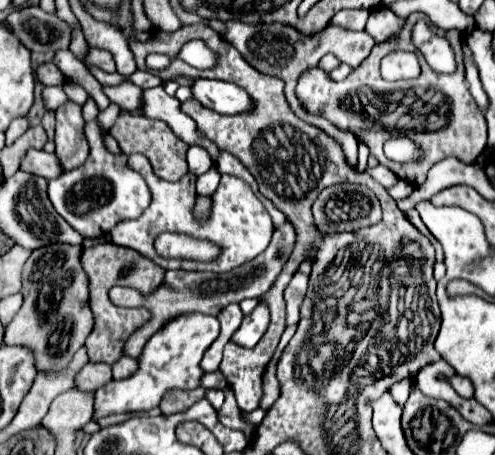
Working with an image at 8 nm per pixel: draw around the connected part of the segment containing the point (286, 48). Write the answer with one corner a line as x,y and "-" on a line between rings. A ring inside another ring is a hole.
273,22
273,24
237,24
237,26
229,26
227,24
227,32
225,32
225,40
229,40
239,52
241,56
245,56
245,60
249,64
263,64
261,70
273,74
273,76
287,76
287,102
293,106
293,110
297,112
297,116
301,118
301,108
303,104
299,102
297,94
295,94
295,86
297,80
301,78
301,74
309,68
315,68
317,62
325,56
325,54
335,54
341,62
349,64
351,68
357,68
369,54
373,44
373,38
361,30
347,30
341,26
333,26
327,24
327,28
313,32
313,34
301,34
297,28
281,24
281,22

